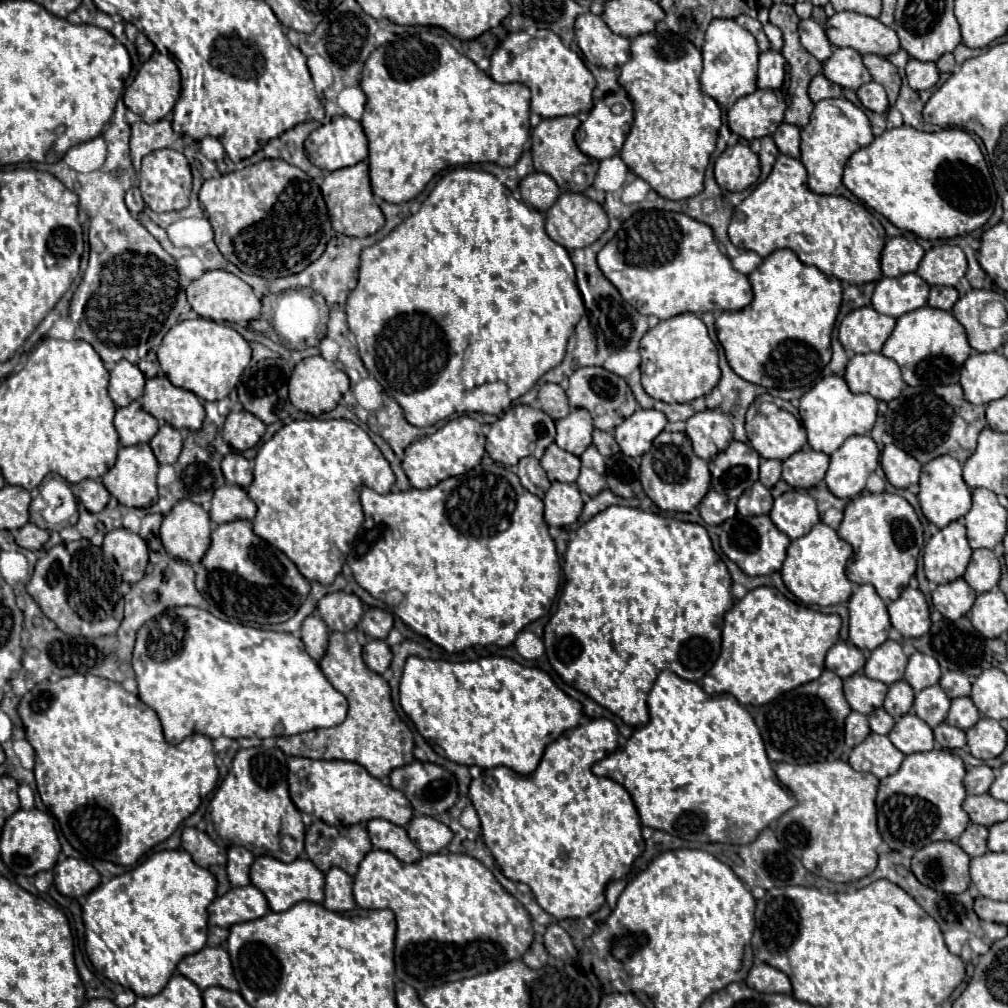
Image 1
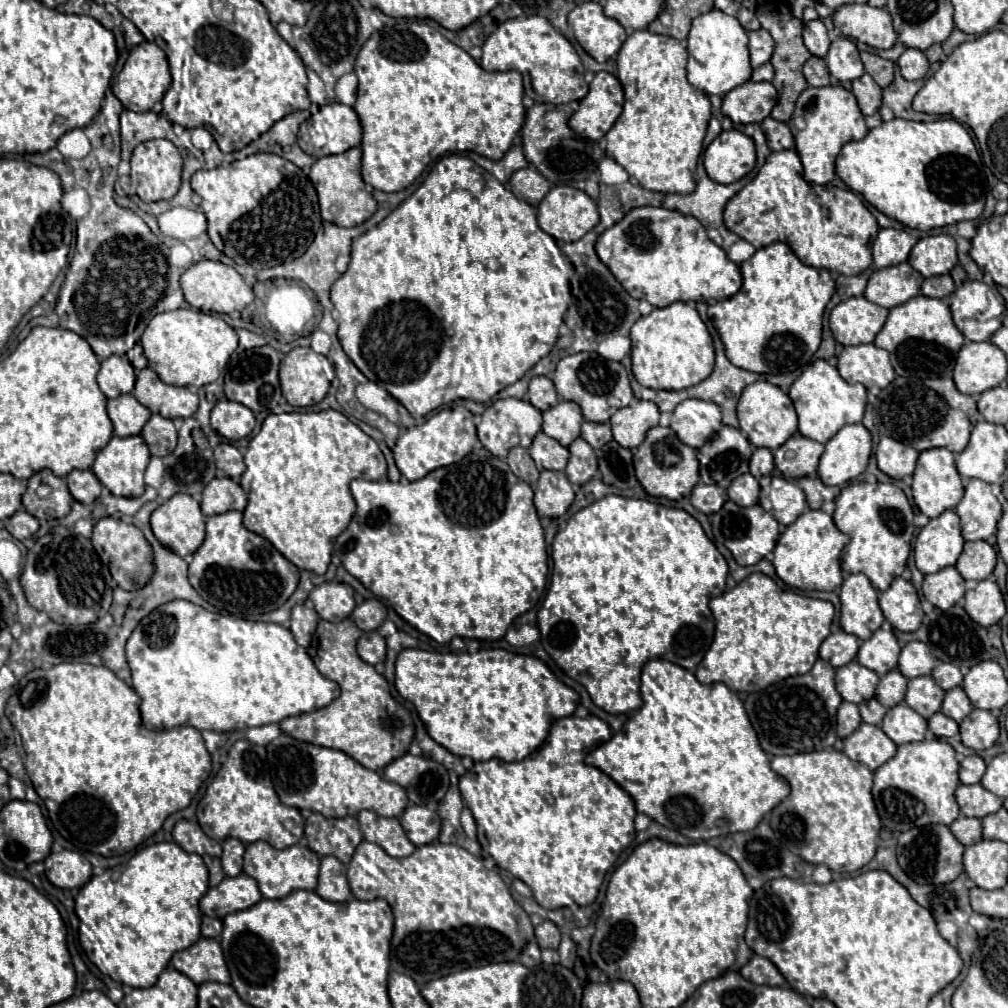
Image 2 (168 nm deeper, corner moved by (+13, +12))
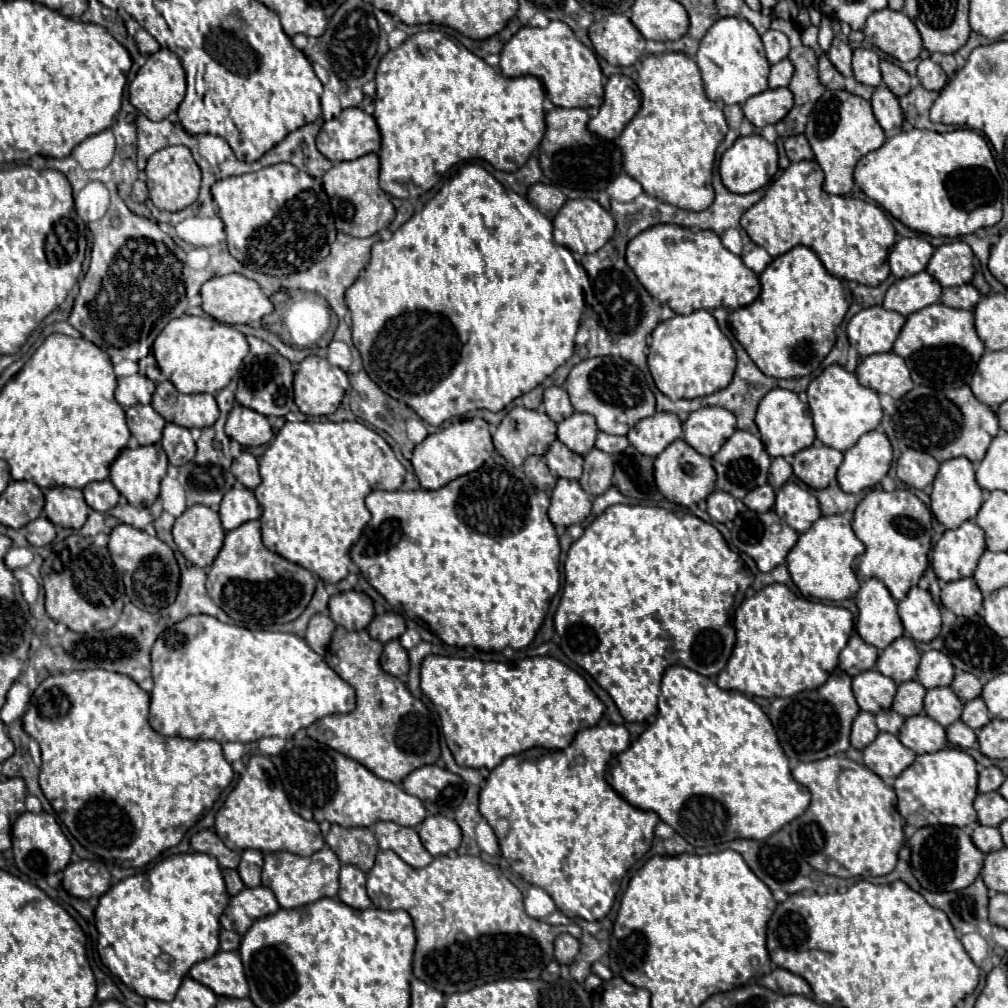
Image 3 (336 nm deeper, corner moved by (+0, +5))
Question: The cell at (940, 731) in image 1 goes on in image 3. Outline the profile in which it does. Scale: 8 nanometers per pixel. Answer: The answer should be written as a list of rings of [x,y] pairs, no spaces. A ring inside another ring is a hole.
[[[956,721],[954,725],[950,725],[946,729],[946,735],[948,735],[948,741],[954,747],[968,749],[968,747],[974,747],[976,745],[976,733],[966,723],[962,723],[962,721]]]

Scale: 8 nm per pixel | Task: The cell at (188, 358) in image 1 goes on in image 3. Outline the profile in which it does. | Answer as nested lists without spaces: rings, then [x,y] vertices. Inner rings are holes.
[[[186,315],[172,319],[156,337],[152,349],[162,375],[174,383],[180,393],[216,393],[240,371],[240,365],[248,355],[248,341],[232,325],[208,317]]]

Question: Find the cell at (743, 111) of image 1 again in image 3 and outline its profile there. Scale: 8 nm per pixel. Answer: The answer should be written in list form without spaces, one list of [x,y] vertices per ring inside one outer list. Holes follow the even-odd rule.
[[[782,87],[782,89],[766,89],[754,97],[750,97],[742,109],[746,119],[756,125],[756,127],[764,127],[768,123],[778,123],[782,117],[786,117],[786,113],[792,109],[794,105],[794,95],[790,93],[790,89]]]

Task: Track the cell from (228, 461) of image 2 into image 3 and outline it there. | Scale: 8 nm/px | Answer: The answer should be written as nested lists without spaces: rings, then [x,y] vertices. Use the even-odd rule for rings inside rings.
[[[244,451],[238,459],[234,459],[232,473],[248,489],[256,489],[260,485],[260,481],[262,481],[260,473],[258,473],[258,461],[248,451]]]

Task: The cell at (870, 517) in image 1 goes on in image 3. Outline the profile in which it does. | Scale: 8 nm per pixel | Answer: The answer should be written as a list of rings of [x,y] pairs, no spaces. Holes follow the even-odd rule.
[[[874,489],[854,511],[852,529],[866,545],[866,553],[856,559],[856,575],[862,579],[880,579],[896,601],[902,601],[910,587],[918,585],[928,567],[928,551],[932,547],[932,515],[928,507],[908,489],[892,493]]]

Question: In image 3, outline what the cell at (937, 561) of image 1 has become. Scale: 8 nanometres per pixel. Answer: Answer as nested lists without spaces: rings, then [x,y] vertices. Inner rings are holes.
[[[966,521],[958,529],[944,531],[932,549],[932,567],[942,581],[972,577],[984,551],[984,531],[974,521]]]

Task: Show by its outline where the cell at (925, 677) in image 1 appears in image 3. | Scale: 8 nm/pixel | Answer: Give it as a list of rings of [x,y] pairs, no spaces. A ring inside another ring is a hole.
[[[926,651],[922,653],[922,661],[918,667],[918,681],[926,689],[946,687],[954,679],[954,665],[942,651]]]

